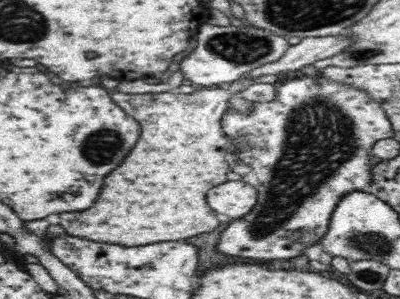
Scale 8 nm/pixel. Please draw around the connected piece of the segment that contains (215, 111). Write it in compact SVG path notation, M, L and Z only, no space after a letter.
M306 37L301 43L292 45L284 52L278 61L267 63L256 69L252 69L244 77L225 86L202 88L194 87L191 93L179 91L156 93L122 93L110 94L111 100L126 114L140 123L140 139L136 147L130 151L130 155L124 157L124 161L110 173L110 179L104 179L104 185L100 189L100 197L96 203L80 213L59 213L59 224L70 235L82 235L88 240L116 244L120 246L136 247L150 245L156 241L176 241L196 237L200 233L210 233L218 227L221 218L209 205L206 205L206 193L214 186L228 181L228 158L230 151L227 138L222 127L222 117L227 113L227 105L230 99L240 96L250 85L258 83L258 77L264 75L284 75L293 71L302 70L305 65L314 65L315 62L344 50L348 45L346 37Z

